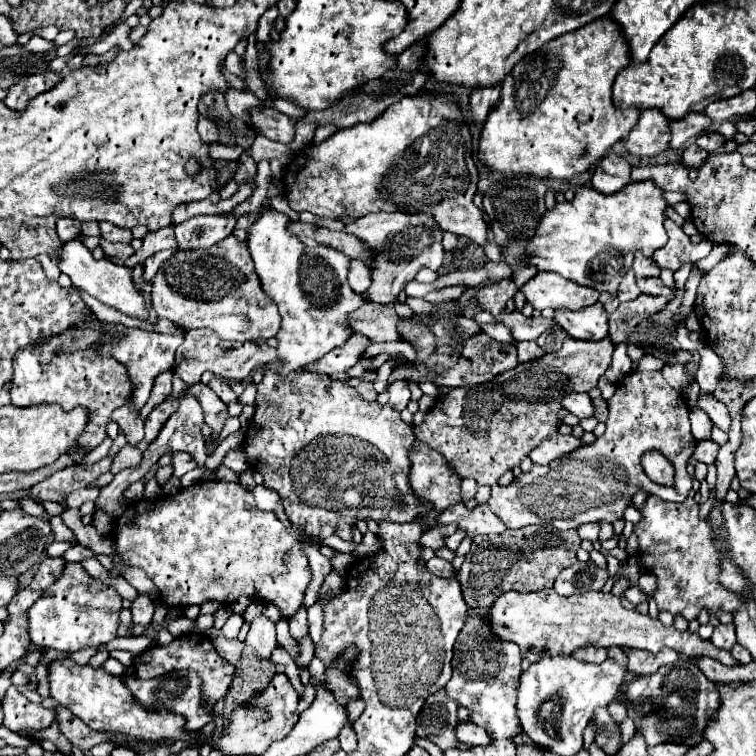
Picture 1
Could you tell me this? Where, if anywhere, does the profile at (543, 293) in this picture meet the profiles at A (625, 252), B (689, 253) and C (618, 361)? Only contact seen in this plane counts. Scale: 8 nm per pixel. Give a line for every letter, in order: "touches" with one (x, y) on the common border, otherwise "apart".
A: touches (569, 280)
B: apart
C: apart

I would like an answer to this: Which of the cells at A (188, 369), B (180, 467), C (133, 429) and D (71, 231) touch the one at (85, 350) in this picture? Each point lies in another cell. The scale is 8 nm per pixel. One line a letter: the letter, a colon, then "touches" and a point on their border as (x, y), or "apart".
A: apart
B: apart
C: touches (118, 408)
D: apart

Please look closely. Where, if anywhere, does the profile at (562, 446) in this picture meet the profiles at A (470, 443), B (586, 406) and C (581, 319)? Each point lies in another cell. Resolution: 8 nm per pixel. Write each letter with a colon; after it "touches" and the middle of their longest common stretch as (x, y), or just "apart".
A: touches (540, 442)
B: apart
C: apart

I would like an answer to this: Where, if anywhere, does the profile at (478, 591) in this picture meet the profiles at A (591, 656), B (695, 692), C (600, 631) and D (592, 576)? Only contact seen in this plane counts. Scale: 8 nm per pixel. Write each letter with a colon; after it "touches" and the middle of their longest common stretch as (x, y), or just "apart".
A: apart
B: apart
C: touches (519, 591)
D: touches (562, 570)

